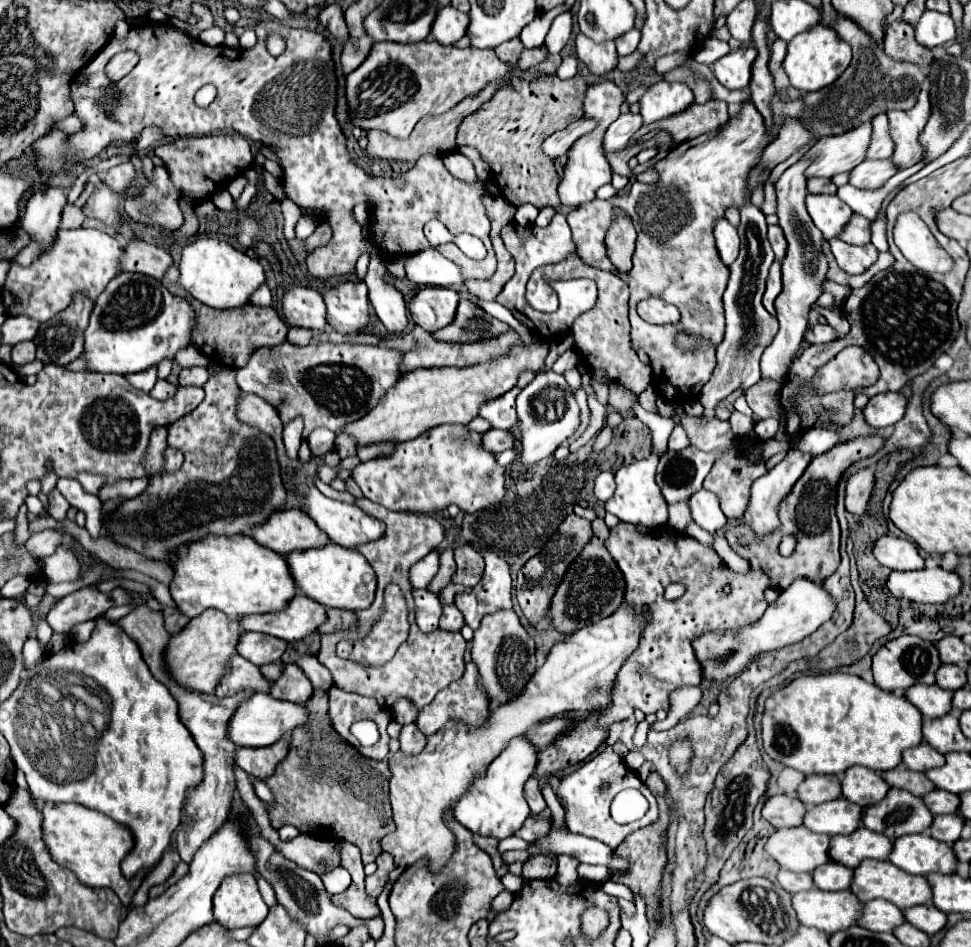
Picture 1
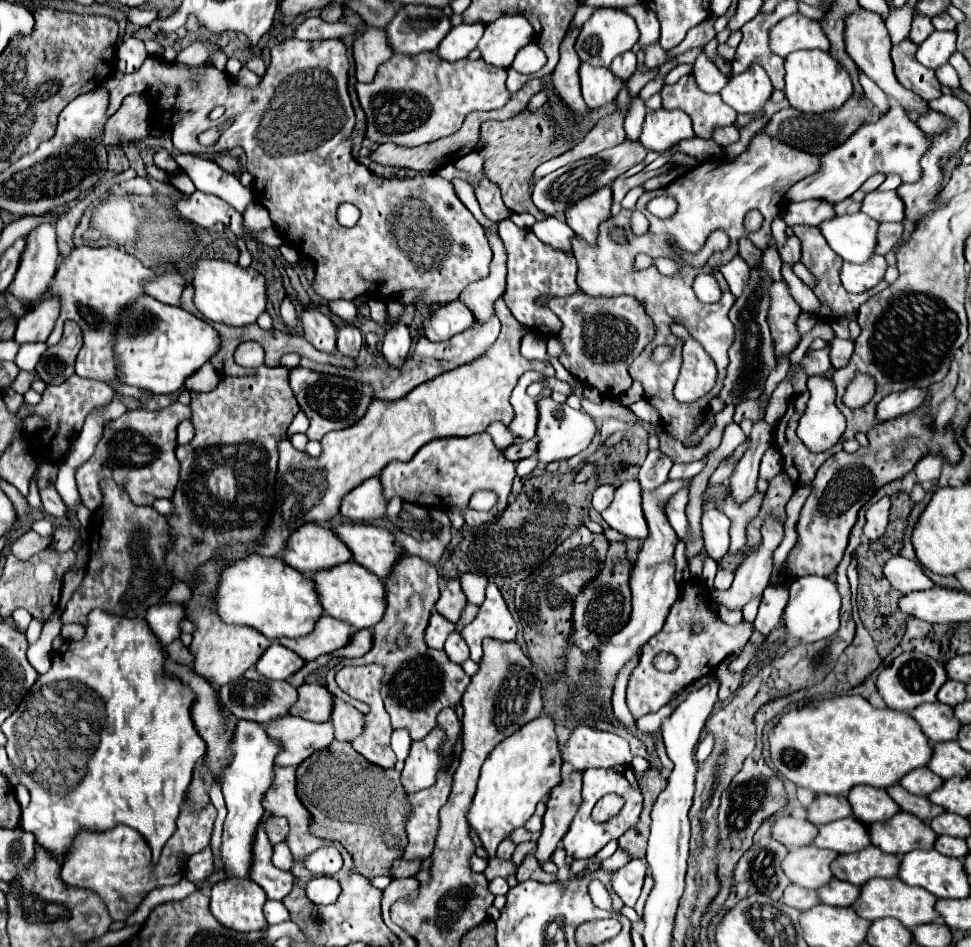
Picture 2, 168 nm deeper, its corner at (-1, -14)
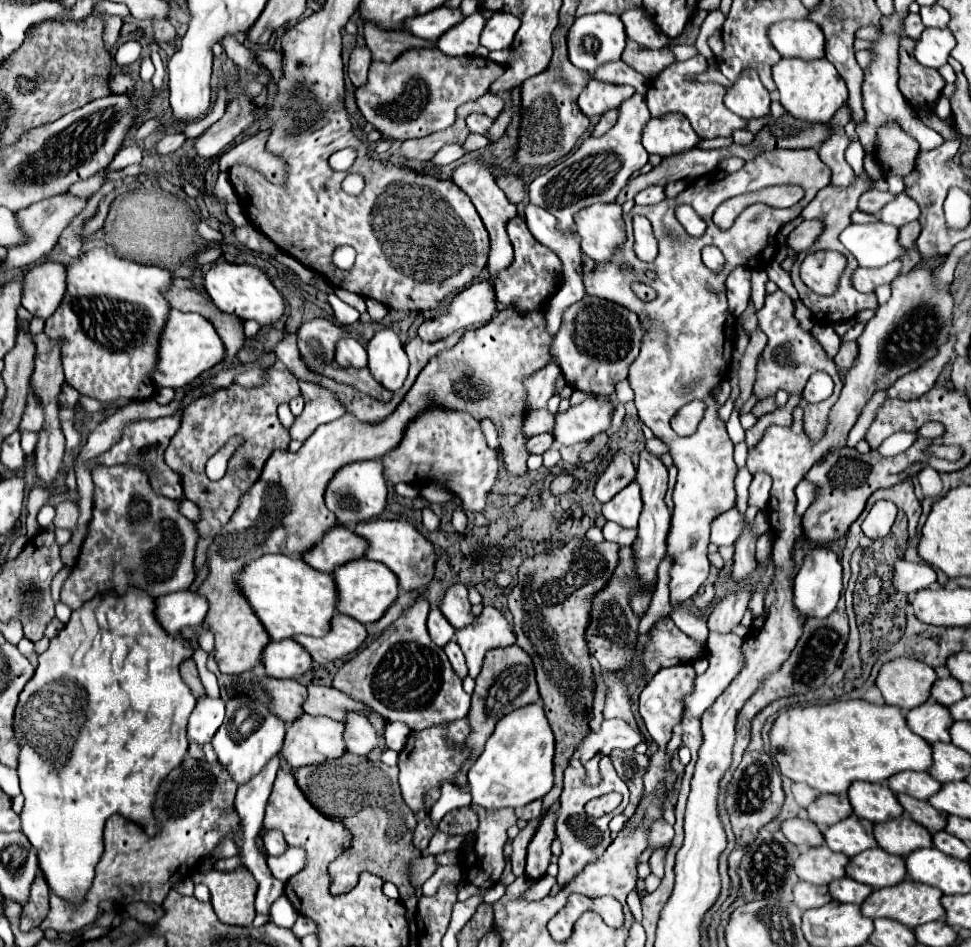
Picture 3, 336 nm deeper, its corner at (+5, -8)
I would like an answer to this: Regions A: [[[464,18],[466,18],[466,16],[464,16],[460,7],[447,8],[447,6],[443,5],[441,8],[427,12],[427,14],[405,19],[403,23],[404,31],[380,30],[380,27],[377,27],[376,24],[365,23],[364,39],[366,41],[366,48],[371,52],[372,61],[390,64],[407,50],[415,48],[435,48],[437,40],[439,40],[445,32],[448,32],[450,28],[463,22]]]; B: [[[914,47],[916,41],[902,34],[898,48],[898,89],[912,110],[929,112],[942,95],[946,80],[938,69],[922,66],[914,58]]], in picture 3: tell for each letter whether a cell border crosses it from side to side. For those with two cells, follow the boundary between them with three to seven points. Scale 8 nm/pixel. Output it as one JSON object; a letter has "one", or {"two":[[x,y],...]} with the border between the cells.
{"A":{"two":[[405,30],[424,40],[431,40],[435,43]]},"B":"one"}

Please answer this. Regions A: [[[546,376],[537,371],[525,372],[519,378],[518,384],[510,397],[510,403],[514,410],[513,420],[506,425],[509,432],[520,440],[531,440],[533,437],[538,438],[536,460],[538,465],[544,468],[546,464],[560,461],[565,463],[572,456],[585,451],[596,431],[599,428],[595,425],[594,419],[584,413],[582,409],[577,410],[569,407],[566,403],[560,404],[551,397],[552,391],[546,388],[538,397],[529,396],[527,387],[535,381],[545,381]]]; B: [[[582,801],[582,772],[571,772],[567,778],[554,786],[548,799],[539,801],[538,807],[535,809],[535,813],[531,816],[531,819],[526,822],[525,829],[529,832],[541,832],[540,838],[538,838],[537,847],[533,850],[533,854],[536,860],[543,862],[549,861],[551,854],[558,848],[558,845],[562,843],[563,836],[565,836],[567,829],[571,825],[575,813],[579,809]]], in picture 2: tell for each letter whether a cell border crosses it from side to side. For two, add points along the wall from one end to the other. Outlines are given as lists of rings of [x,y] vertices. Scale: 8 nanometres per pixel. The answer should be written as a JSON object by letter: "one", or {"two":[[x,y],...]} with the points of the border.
{"A":{"two":[[550,396],[542,396],[537,401],[536,436]]},"B":{"two":[[546,799],[542,815],[541,831]]}}

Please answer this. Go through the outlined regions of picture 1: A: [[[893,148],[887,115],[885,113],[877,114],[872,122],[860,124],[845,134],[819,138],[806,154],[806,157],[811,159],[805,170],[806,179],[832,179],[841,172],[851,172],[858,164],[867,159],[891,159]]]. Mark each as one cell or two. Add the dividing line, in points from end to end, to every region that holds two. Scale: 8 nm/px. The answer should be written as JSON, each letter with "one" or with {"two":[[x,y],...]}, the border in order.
{"A":{"two":[[872,122],[872,139],[866,150],[867,158]]}}

